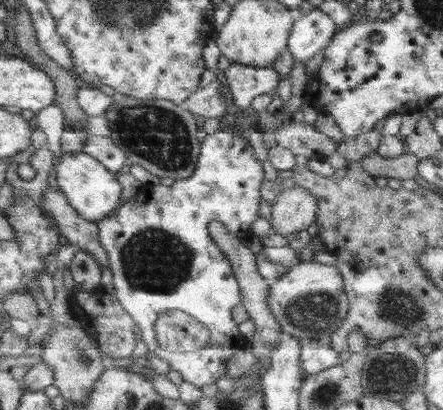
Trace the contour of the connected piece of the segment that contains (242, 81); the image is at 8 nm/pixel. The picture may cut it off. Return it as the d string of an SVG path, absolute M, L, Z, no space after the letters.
M232 63L221 75L231 91L233 104L242 110L250 107L258 96L274 92L282 75L276 67L244 66L244 64Z

